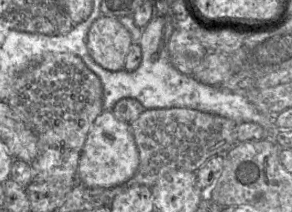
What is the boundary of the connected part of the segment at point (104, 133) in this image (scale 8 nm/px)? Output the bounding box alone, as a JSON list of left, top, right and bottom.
[78,111,139,188]

